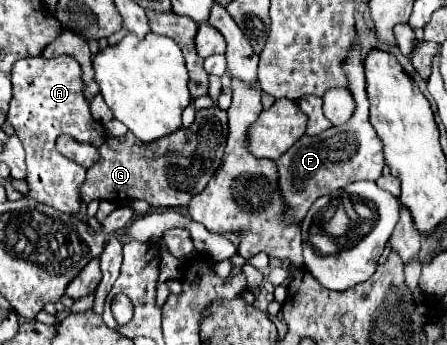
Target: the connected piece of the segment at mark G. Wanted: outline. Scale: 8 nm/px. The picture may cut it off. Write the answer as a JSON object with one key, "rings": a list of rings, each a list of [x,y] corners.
{"rings":[[[214,107],[198,111],[190,129],[178,129],[152,145],[140,147],[136,137],[128,131],[122,139],[114,139],[118,145],[110,145],[106,141],[98,147],[100,159],[88,169],[86,181],[80,185],[80,199],[84,203],[90,203],[92,199],[108,199],[114,203],[146,199],[156,209],[188,205],[188,201],[208,185],[210,177],[218,169],[226,145],[226,135],[226,111]]]}

